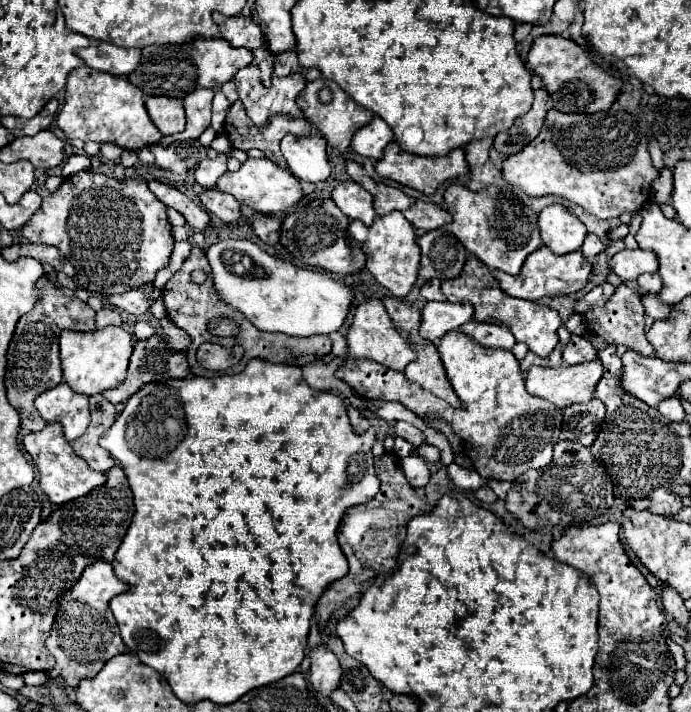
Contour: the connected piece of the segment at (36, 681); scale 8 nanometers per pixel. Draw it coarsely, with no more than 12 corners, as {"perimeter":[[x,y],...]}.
{"perimeter":[[42,671],[23,674],[25,684],[43,686],[47,674]]}

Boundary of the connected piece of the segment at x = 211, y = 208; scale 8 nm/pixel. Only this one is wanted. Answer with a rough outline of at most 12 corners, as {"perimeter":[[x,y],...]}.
{"perimeter":[[205,189],[201,205],[225,223],[235,223],[241,203],[219,189]]}

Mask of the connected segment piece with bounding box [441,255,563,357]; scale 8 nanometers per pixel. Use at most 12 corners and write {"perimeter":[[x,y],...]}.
{"perimeter":[[469,255],[441,283],[447,301],[471,301],[475,319],[509,327],[547,357],[559,343],[559,313],[509,297]]}

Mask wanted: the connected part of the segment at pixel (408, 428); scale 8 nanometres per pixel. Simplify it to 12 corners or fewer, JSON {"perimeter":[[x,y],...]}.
{"perimeter":[[395,423],[393,433],[409,441],[415,449],[425,443],[415,425]]}

